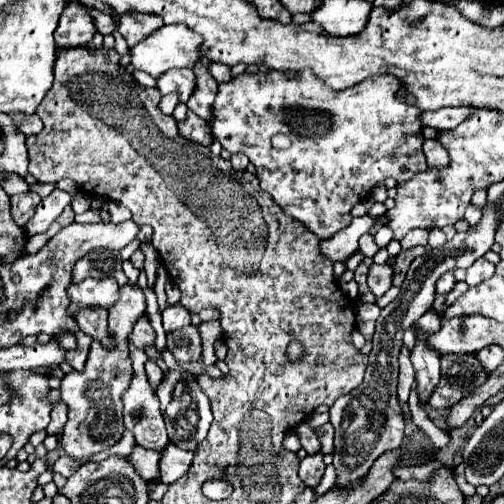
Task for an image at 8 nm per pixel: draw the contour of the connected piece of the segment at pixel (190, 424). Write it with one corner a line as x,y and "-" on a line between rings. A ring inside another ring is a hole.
169,370
165,376
163,376
163,382
159,384
157,388
157,398
161,402
161,412
163,412
163,418
165,418
165,424
167,424
167,434
169,434
169,442
173,442
175,446
183,448
183,450
197,450
199,442
203,442
203,438
207,436
207,430
211,426
211,410
209,410
209,400
207,396
199,390
199,384
193,376
187,376
187,374
181,374
177,370
-
171,402
179,402
179,412
175,416
167,416
167,406

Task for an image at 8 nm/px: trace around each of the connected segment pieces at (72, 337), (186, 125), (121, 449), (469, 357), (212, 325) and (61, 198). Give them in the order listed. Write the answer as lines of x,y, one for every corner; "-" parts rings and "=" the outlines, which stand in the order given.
59,332
57,336
55,336
55,340
59,340
59,344
65,348
65,352
69,352
69,350
77,350
77,334
73,332
=
187,112
187,118
183,122
179,122
179,134
201,146
211,146
211,142
213,142
211,128
207,126
207,122
203,118
199,118
193,112
=
125,430
123,436
115,446
109,448
109,450
104,450
99,453
99,456
95,456
95,458
91,458
92,462
100,462
107,459
109,456
113,454
119,454
123,456
129,456
134,451
136,446
136,441
131,431
=
445,354
441,358
441,380
435,386
431,398
425,402
429,408
451,408
461,398
473,394
485,380
489,378
489,372
483,368
483,364
477,360
475,354
=
209,320
209,322
199,324
199,332
201,332
201,342
203,342
203,362
215,364
217,358
213,352
213,342
223,338
223,328
217,320
=
53,190
47,198
41,200
41,204
37,206
33,218
27,222
27,230
31,234
37,234
37,232
45,232
53,220
63,212
63,208
71,202
71,196
63,190

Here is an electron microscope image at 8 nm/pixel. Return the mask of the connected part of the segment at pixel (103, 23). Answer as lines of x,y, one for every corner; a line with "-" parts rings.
87,8
87,10
89,10
89,14
91,14
91,18
93,18
95,28
97,28
99,34
105,36
105,34
111,34
111,32
113,32
115,24
113,24
113,20
111,20
109,14
105,14
105,12
97,10
97,8

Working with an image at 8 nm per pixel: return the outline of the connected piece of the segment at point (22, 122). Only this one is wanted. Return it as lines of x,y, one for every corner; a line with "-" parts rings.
33,114
33,118
13,118
17,130
21,130
25,136
31,136
31,134
37,134
43,130
43,122
37,114

